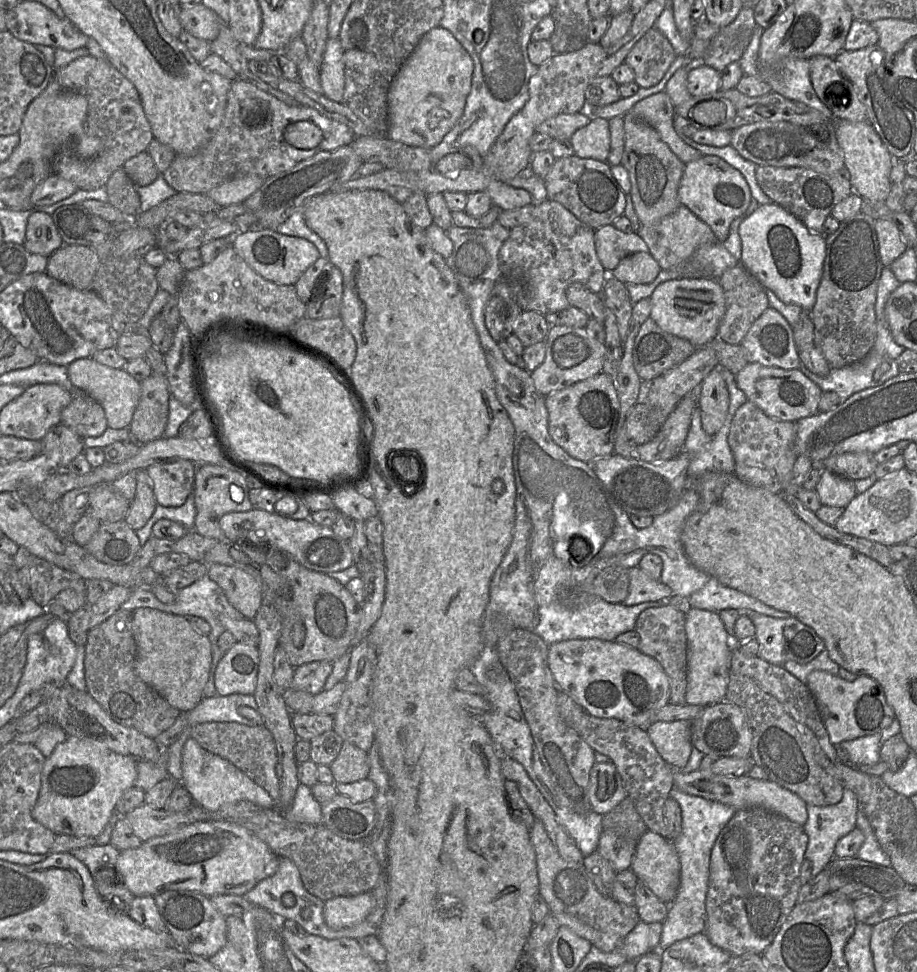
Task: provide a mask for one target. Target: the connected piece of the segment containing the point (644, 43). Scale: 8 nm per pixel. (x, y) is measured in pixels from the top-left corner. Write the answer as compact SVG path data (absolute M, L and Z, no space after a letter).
M652 27L634 44L624 63L633 69L634 82L649 88L661 81L677 56L668 39Z

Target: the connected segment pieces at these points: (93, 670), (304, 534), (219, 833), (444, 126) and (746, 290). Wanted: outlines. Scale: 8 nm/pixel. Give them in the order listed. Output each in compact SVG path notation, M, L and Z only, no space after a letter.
M118 609L89 630L84 661L86 691L112 720L155 739L171 727L182 712L137 676L134 670L137 646L131 629L132 617L133 610Z
M253 508L250 511L226 513L219 524L233 544L239 542L272 546L311 570L331 573L354 565L349 542L337 537L332 527L316 524L311 519L295 520Z
M208 820L182 826L164 836L152 838L136 848L120 851L116 870L135 896L156 896L168 890L189 890L208 897L244 896L263 879L276 873L280 857L243 826L229 820Z
M438 26L425 33L391 83L386 135L414 147L439 145L463 115L473 69L471 56L449 30Z
M741 263L724 271L718 282L724 291L726 304L718 328L718 338L732 345L741 345L754 321L769 307L766 288Z

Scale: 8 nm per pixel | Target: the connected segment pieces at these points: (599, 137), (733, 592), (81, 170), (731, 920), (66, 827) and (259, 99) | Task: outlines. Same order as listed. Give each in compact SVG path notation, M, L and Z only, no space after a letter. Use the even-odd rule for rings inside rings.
M595 118L578 129L569 139L575 156L606 162L610 152L608 120Z
M712 577L700 590L691 594L688 600L691 608L717 613L725 609L735 609L741 613L756 612L778 619L792 617L791 614L769 606L737 589L730 588Z
M90 54L75 59L63 68L53 68L53 77L64 89L83 95L88 102L88 111L81 133L76 134L54 156L52 173L74 183L78 189L100 188L128 159L147 151L154 138L140 95L132 82L107 60Z
M744 808L736 812L721 830L711 852L704 933L713 945L731 956L763 954L797 905L802 886L800 868L807 844L804 828L782 815L762 808Z
M68 736L47 757L41 772L41 787L32 809L32 817L55 835L86 836L96 838L104 830L123 793L133 787L137 777L137 762L131 756L121 755L99 746L91 740Z
M237 79L232 82L228 92L225 115L215 135L197 154L176 155L163 177L177 192L207 194L235 176L256 174L267 179L317 153L350 145L355 138L352 129L346 124L306 105L288 105L252 83ZM297 121L311 121L322 130L323 140L317 147L301 150L285 141L283 132L286 126Z

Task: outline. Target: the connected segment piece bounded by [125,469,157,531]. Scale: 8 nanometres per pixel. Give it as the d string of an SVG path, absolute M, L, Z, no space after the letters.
M145 469L137 470L136 477L136 494L131 502L131 506L126 523L134 530L141 529L153 515L157 506L150 478Z

